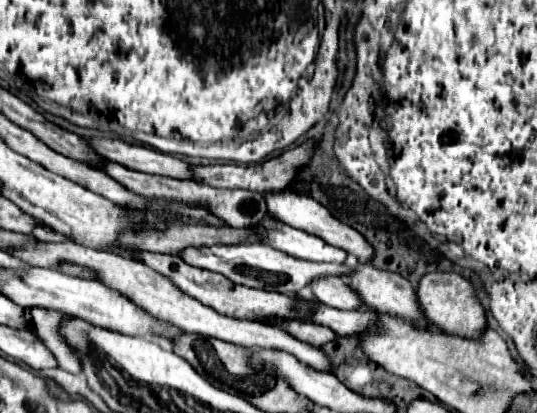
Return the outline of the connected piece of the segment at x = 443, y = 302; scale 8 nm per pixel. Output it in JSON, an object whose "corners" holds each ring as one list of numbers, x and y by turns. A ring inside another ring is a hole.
{"corners":[[455,272,425,274,415,288,415,296,425,320,443,332,457,332,457,336,469,336,469,332,477,332,477,328,487,326,485,312,479,300,473,296,471,282]]}

